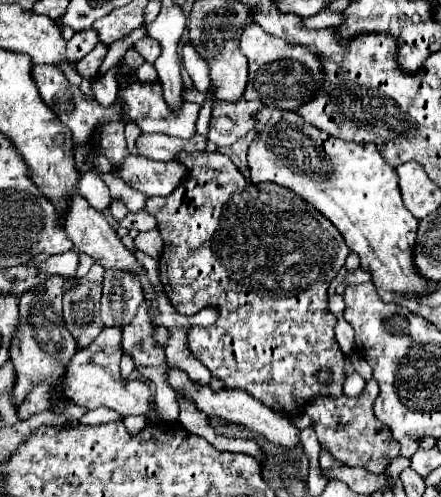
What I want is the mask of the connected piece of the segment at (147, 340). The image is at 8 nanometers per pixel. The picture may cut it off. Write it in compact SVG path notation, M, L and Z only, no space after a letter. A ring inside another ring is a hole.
M141 304L139 316L131 324L123 326L121 350L129 354L135 366L165 366L167 358L161 344L153 342L153 324L147 314L147 304Z

